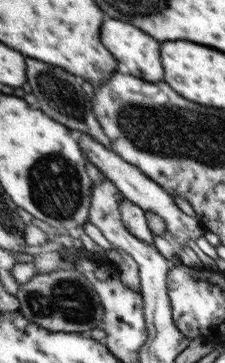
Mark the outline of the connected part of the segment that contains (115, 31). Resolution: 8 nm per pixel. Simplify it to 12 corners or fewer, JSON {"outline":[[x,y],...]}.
{"outline":[[105,20],[101,40],[129,75],[163,80],[159,42]]}

